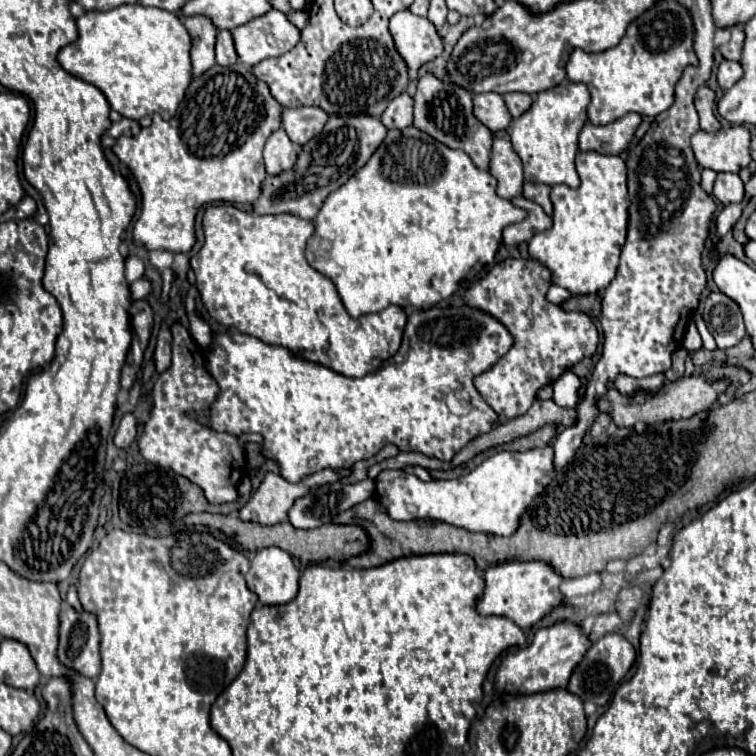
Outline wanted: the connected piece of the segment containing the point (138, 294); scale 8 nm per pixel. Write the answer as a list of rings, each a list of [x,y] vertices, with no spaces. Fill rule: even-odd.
[[[138,279],[130,285],[130,295],[132,299],[144,299],[150,293],[150,283],[146,279]]]

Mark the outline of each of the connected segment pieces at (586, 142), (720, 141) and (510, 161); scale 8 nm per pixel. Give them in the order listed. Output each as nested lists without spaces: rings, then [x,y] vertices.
[[[628,113],[610,125],[586,123],[578,137],[578,149],[596,151],[602,155],[620,155],[622,151],[628,149],[640,121],[642,121],[640,115]]]
[[[732,125],[716,133],[698,131],[692,135],[692,149],[698,165],[716,173],[738,173],[752,161],[750,133],[742,125]]]
[[[494,139],[492,143],[492,155],[490,155],[490,169],[488,169],[496,181],[496,193],[504,199],[512,199],[522,195],[522,161],[514,153],[512,143],[508,139]]]

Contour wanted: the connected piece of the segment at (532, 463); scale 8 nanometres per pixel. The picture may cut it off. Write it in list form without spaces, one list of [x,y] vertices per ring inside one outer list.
[[[550,445],[528,451],[500,451],[494,457],[488,457],[468,475],[430,483],[424,483],[406,471],[382,471],[374,479],[376,499],[386,513],[398,521],[440,519],[468,531],[508,537],[520,527],[520,519],[534,497],[538,497],[556,477],[552,459],[554,451]]]

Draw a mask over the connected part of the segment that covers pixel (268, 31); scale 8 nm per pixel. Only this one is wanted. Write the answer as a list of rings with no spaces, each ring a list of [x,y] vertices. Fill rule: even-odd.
[[[268,11],[232,31],[234,47],[240,63],[252,67],[268,57],[280,57],[290,51],[298,39],[300,31],[286,19],[282,11]]]

